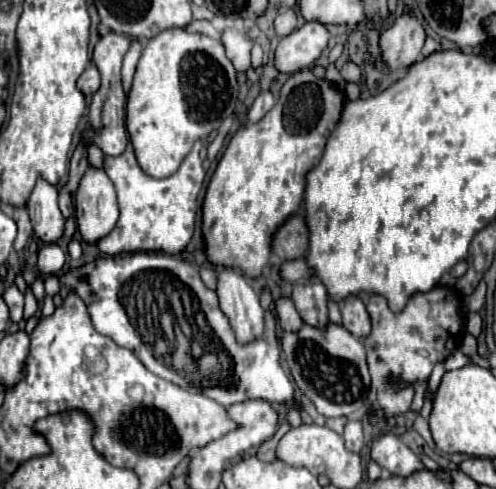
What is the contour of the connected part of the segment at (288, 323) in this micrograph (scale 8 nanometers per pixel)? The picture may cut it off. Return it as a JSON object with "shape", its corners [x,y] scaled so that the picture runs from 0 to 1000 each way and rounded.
{"shape":[[[565,607],[552,616],[552,628],[556,628],[556,652],[560,652],[560,665],[577,677],[601,677],[609,669],[609,652],[589,620],[585,607]]]}

